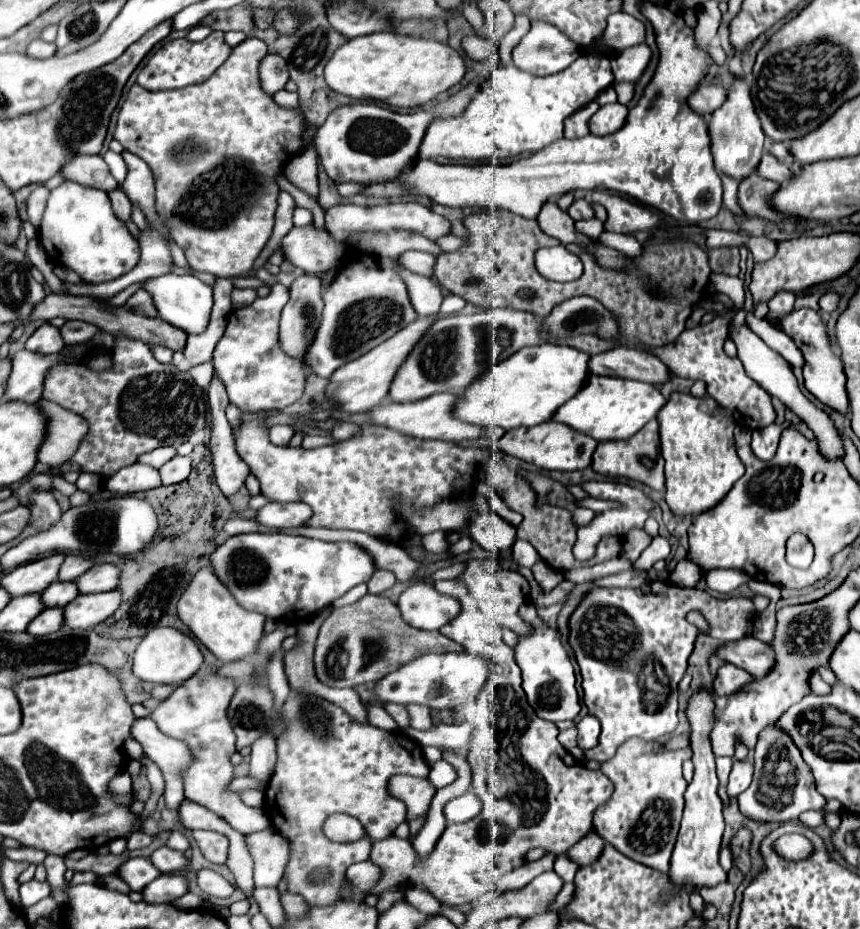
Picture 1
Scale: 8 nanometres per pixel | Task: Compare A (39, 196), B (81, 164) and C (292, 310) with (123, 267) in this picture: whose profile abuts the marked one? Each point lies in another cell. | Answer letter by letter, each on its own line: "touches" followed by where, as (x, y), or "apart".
A: touches (44, 208)
B: touches (87, 185)
C: apart

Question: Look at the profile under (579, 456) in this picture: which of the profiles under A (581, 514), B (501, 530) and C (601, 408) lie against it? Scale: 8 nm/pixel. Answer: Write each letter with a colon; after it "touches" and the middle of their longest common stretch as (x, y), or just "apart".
A: apart
B: apart
C: touches (575, 430)

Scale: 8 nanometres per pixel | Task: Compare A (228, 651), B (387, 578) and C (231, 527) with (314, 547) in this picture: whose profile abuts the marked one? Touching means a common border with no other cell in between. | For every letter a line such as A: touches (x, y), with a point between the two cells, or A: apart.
A: touches (234, 596)
B: touches (371, 576)
C: touches (249, 532)

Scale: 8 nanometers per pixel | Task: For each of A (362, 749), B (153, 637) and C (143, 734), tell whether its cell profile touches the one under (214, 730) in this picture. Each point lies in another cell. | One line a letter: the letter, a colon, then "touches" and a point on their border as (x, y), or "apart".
A: touches (267, 815)
B: touches (192, 675)
C: touches (179, 739)

